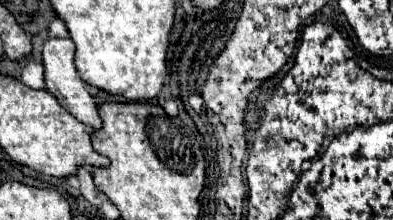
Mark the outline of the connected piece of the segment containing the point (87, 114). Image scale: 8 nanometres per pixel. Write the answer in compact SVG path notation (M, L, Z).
M49 38L43 44L43 66L45 66L45 88L47 92L51 92L57 102L69 110L79 122L89 124L91 128L99 128L99 114L95 108L95 98L89 94L85 82L79 78L75 64L73 64L73 54L75 54L75 44L71 38Z

